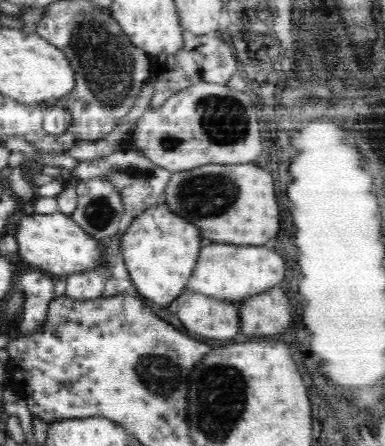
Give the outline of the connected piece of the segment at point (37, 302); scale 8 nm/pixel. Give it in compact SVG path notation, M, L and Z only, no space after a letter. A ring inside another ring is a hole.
M39 268L25 270L19 276L18 291L23 294L23 316L18 322L19 332L27 334L32 331L43 319L48 302L54 299L53 276Z

